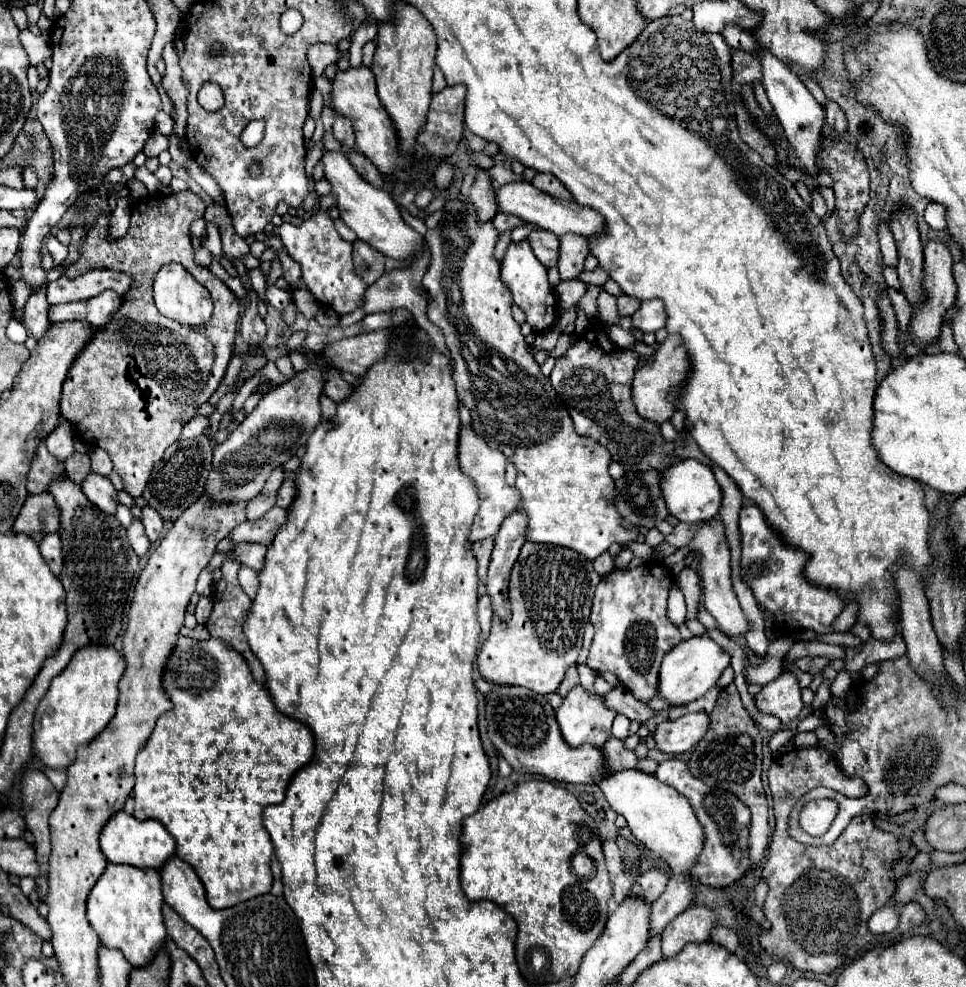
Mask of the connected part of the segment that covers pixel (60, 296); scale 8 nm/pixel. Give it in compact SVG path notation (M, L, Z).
M95 269L89 273L83 273L75 279L59 277L57 281L49 283L47 287L47 301L53 303L71 303L71 301L83 301L89 297L99 295L105 289L113 289L119 295L125 295L133 285L133 279L127 273L109 271L109 269Z

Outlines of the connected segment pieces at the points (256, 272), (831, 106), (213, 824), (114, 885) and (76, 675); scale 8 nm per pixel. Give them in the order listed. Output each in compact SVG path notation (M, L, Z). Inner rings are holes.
M247 269L248 270L248 275L250 278L250 282L252 284L253 289L257 292L257 295L260 299L262 299L268 307L270 306L269 303L267 303L267 298L266 298L266 283L265 283L265 278L263 272L259 269Z
M827 101L827 105L825 105L825 113L827 113L829 125L831 125L833 131L845 131L845 129L847 129L845 113L841 111L841 107L839 107L835 101Z
M179 637L177 647L173 649L173 653L169 657L169 663L167 663L167 669L163 675L163 687L165 687L165 691L171 697L175 707L157 719L149 741L145 743L141 753L137 755L135 787L133 787L133 799L135 799L135 813L133 815L137 819L157 819L177 839L177 857L183 859L185 863L189 863L193 867L193 871L199 875L199 879L207 891L207 903L213 909L227 909L231 905L237 905L241 901L247 901L251 897L261 895L261 893L269 893L271 883L273 883L273 875L269 869L269 861L273 855L273 843L271 843L267 829L263 827L263 809L269 805L281 803L285 799L285 791L287 791L287 785L293 779L293 775L313 759L313 751L315 751L313 731L307 725L303 725L301 721L295 721L295 719L283 715L275 707L275 703L269 699L267 687L259 685L253 679L247 661L221 639L211 637L207 641L195 641L189 637Z
M109 863L89 893L87 919L97 931L103 947L123 951L125 959L141 969L153 961L167 939L161 907L161 875L157 871Z
M89 643L81 647L69 667L51 681L49 691L37 705L37 727L33 731L33 749L45 767L67 767L77 753L77 747L93 741L115 715L117 683L125 671L125 659L111 645Z

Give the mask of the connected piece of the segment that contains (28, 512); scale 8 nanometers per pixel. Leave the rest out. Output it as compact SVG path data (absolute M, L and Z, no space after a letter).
M29 495L21 515L13 525L13 533L25 533L35 543L41 543L47 533L57 533L59 525L61 513L57 511L53 495Z

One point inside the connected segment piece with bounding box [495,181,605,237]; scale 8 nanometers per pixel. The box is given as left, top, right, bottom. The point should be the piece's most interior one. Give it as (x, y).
(522, 199)

